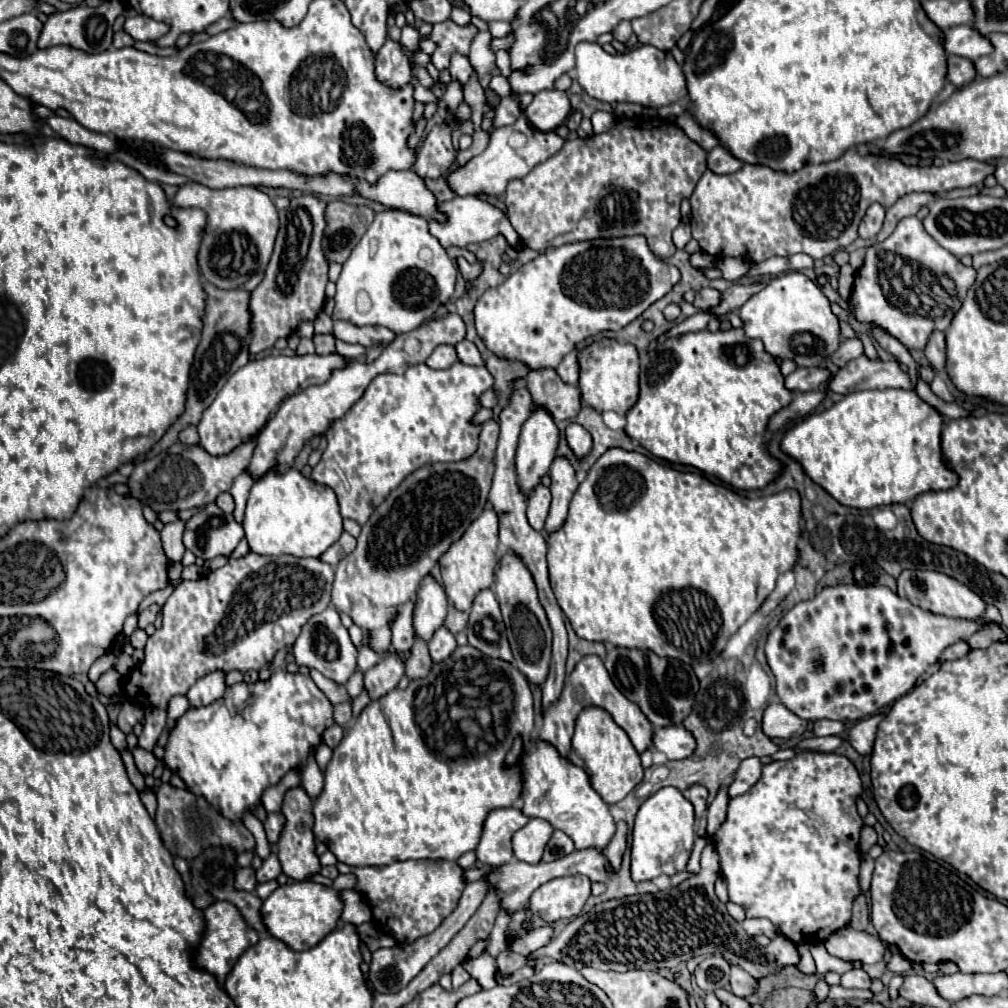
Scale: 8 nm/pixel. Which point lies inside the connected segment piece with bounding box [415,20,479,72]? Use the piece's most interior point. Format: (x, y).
(449, 38)

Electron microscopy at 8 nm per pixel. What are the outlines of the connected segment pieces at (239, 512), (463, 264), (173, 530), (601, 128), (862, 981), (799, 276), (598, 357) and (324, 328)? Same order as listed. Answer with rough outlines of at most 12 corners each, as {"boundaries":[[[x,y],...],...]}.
{"boundaries":[[[247,472],[229,490],[235,498],[235,520],[243,520],[245,502],[253,486]],[[464,257],[457,265],[465,280],[473,280],[481,272],[481,264],[469,264]],[[183,520],[161,530],[163,548],[171,562],[185,554]],[[613,112],[591,116],[593,134],[609,132],[615,124]],[[865,970],[841,976],[841,986],[869,990],[871,978]],[[803,272],[769,278],[741,308],[775,360],[817,366],[839,320]],[[633,344],[579,350],[581,400],[625,414],[639,396]],[[320,312],[314,321],[317,334],[332,334],[333,320]]]}

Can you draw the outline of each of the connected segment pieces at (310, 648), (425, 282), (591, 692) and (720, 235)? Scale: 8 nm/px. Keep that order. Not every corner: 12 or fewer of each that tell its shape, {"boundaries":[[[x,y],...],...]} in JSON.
{"boundaries":[[[339,612],[313,616],[293,644],[295,662],[337,684],[359,650]],[[393,210],[335,282],[333,320],[411,332],[457,270],[425,220]],[[583,656],[545,710],[539,738],[569,754],[581,710],[603,708],[643,752],[653,726],[609,678]],[[841,158],[705,172],[701,250],[829,258],[875,202],[983,184],[979,160]]]}

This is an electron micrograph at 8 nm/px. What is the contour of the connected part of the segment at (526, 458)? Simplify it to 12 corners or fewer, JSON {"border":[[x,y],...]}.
{"border":[[543,408],[521,428],[517,484],[529,496],[549,472],[559,430]]}

